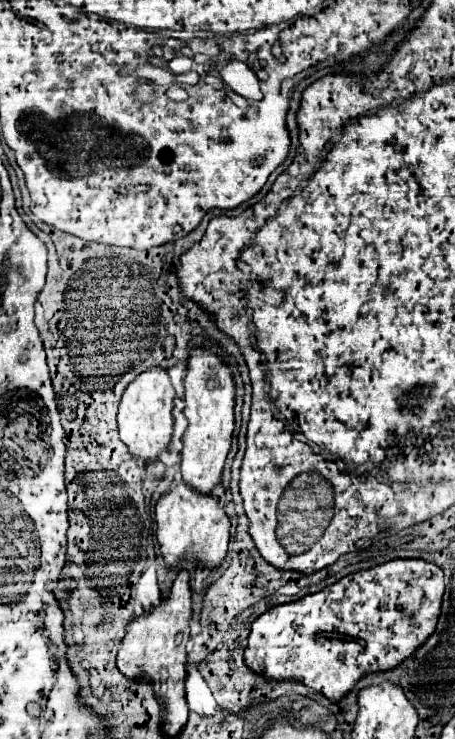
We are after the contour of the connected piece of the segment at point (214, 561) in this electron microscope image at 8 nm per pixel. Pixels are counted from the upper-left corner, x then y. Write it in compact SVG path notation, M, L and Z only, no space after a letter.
M180 481L172 491L166 491L156 503L156 539L160 543L168 567L182 565L186 559L196 559L206 567L218 567L226 557L230 539L230 517L224 505L214 495L196 495L192 487Z

